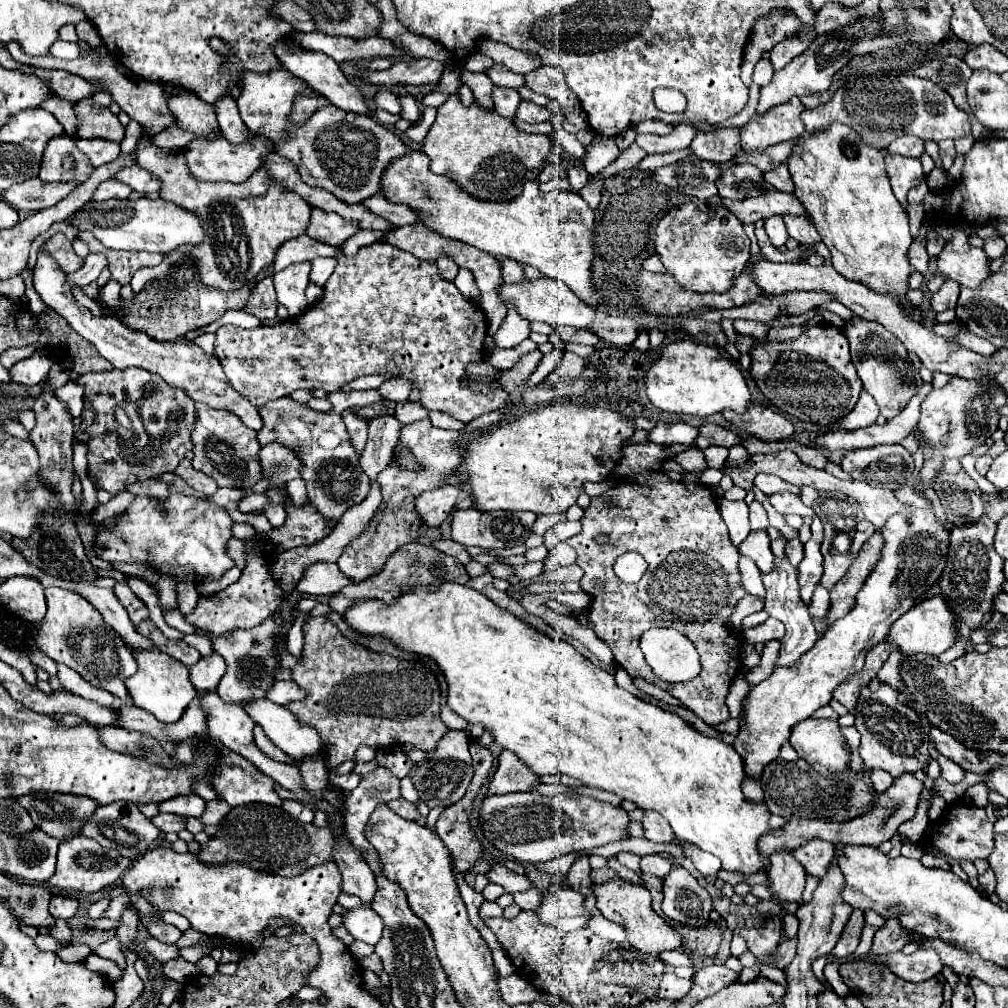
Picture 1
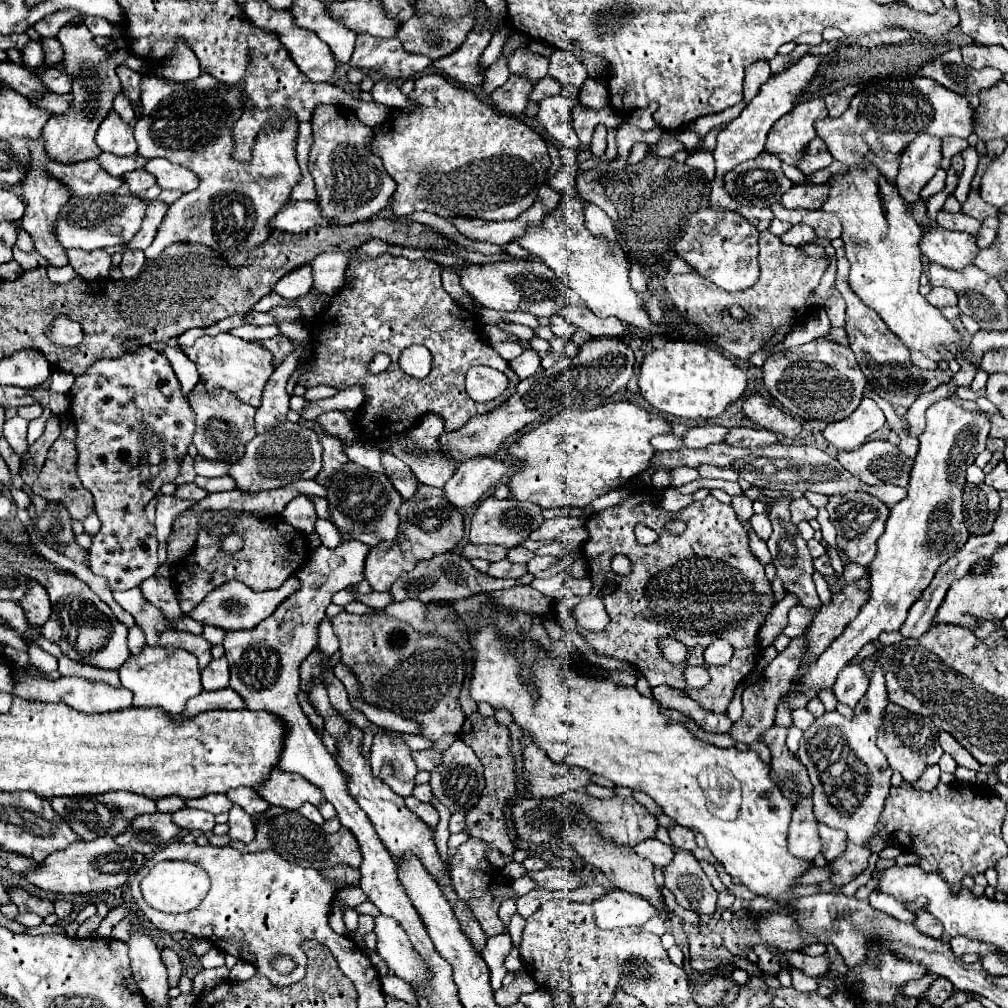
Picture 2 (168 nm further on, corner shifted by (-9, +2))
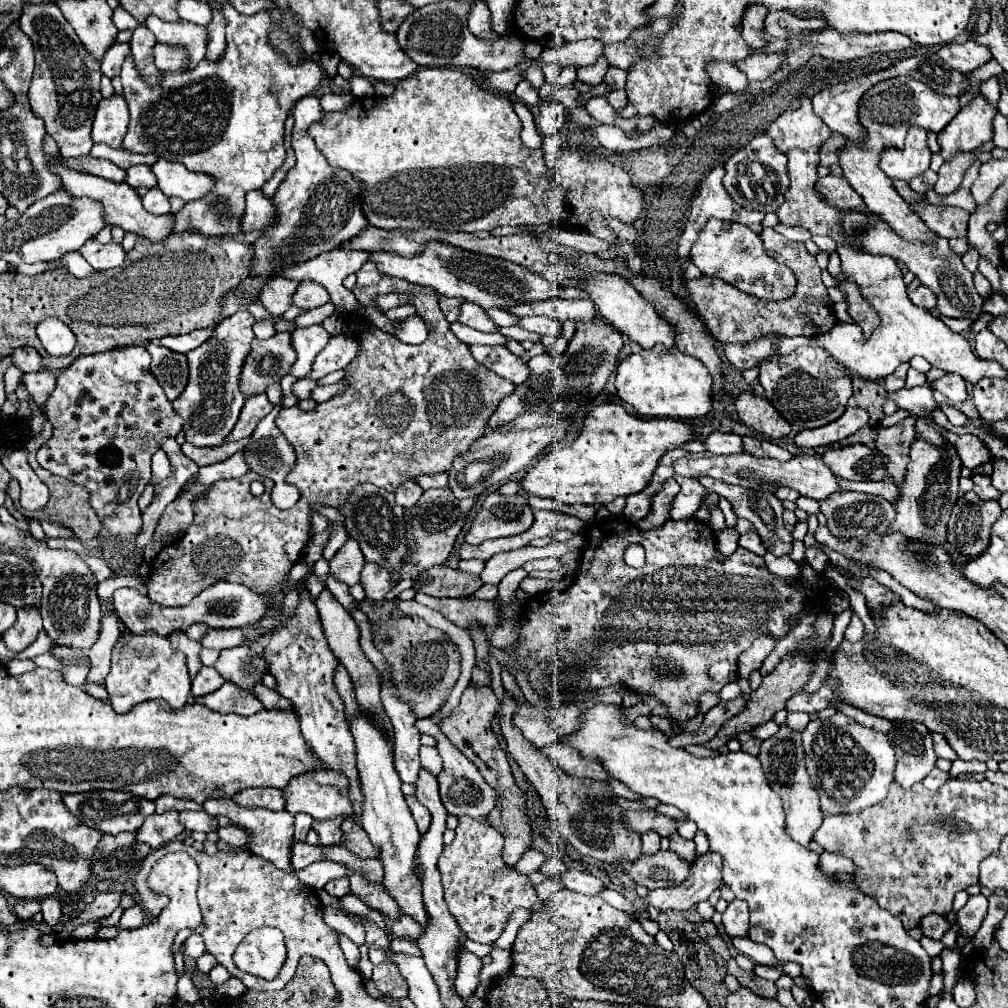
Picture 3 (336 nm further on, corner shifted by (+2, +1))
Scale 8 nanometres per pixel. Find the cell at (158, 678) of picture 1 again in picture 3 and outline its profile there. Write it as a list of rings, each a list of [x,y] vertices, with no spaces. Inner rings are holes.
[[[149,631],[143,635],[129,633],[125,647],[121,651],[113,651],[111,673],[105,679],[105,689],[109,691],[109,703],[117,713],[127,713],[135,705],[151,699],[163,699],[171,707],[179,709],[187,705],[191,697],[191,677],[187,673],[183,653],[171,649],[167,637],[159,637]]]

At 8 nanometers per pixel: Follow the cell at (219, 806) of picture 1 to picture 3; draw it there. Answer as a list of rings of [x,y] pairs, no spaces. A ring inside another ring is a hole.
[[[221,827],[217,831],[217,835],[219,835],[221,841],[225,841],[229,845],[235,845],[235,847],[243,847],[249,841],[247,835],[243,833],[243,829],[239,829],[239,827]]]

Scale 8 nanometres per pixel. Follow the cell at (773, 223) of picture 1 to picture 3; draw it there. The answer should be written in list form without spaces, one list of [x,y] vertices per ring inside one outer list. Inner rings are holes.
[[[777,223],[773,229],[777,233],[781,233],[783,237],[787,237],[789,241],[807,241],[807,239],[811,239],[811,233],[807,229],[803,229],[803,227],[787,227],[783,223]]]

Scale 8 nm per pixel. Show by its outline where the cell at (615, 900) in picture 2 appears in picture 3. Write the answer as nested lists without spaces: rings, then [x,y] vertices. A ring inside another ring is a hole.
[[[707,851],[705,855],[695,859],[695,863],[691,865],[691,877],[687,877],[683,885],[651,891],[645,899],[645,905],[657,905],[661,911],[685,911],[697,905],[699,901],[705,901],[723,883],[721,865],[723,859],[719,857],[719,853]]]

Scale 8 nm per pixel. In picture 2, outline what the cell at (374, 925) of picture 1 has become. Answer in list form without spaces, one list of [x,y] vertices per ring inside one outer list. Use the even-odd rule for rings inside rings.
[[[376,916],[374,934],[378,938],[378,954],[386,960],[388,968],[392,968],[398,978],[406,980],[408,984],[418,984],[428,978],[426,964],[412,950],[408,936],[402,932],[394,918]]]

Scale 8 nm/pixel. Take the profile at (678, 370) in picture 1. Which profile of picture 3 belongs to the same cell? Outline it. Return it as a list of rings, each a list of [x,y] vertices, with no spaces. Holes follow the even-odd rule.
[[[655,345],[653,349],[643,349],[629,355],[617,367],[615,389],[621,401],[635,407],[639,417],[671,417],[671,419],[693,419],[703,417],[711,409],[711,385],[713,379],[699,359],[683,355],[677,347],[667,349],[665,345]]]

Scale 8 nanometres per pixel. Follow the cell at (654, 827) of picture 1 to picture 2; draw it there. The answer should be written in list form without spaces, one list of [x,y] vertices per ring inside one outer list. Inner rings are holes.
[[[674,824],[674,826],[668,828],[668,834],[670,834],[670,838],[672,838],[672,846],[682,848],[682,850],[694,850],[694,848],[696,848],[694,832],[692,832],[692,830]]]

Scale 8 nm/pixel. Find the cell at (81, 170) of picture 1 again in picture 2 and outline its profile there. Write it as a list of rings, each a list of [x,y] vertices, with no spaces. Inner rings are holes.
[[[64,26],[58,36],[64,48],[64,66],[72,74],[72,110],[68,114],[54,114],[44,130],[42,130],[42,140],[44,140],[44,150],[50,160],[60,162],[60,164],[76,164],[76,162],[86,162],[86,160],[96,160],[102,150],[94,142],[94,134],[102,120],[108,116],[112,110],[116,94],[122,90],[120,78],[116,76],[116,66],[118,64],[133,64],[133,69],[144,70],[146,61],[136,58],[127,50],[118,50],[114,56],[106,60],[104,48],[96,46],[92,40],[92,34],[86,26]]]

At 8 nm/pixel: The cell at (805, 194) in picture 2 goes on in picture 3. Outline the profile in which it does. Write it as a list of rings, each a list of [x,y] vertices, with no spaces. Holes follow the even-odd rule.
[[[833,175],[821,177],[817,181],[817,189],[819,193],[825,195],[825,199],[831,205],[839,209],[857,209],[857,211],[865,209],[863,199],[859,197],[859,193],[855,193],[855,189],[849,185],[845,177],[833,177]]]

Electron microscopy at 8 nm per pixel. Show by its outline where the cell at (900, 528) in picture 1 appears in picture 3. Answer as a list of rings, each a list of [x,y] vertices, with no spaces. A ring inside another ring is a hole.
[[[917,437],[917,441],[911,445],[911,461],[907,467],[905,483],[899,487],[901,497],[899,503],[895,505],[897,517],[887,531],[889,533],[901,531],[903,535],[917,541],[943,545],[947,535],[947,521],[959,493],[959,477],[961,477],[961,459],[951,443],[939,449],[927,443],[925,439]]]

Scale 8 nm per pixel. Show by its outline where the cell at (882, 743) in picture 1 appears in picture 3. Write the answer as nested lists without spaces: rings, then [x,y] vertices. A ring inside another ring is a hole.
[[[895,721],[887,737],[897,755],[895,781],[901,787],[911,787],[923,781],[937,761],[931,733],[925,729],[925,725],[913,721]]]

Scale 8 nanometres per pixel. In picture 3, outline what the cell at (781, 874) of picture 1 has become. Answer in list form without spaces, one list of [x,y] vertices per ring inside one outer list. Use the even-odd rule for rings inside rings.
[[[781,725],[773,737],[761,743],[761,753],[757,757],[763,765],[763,773],[771,789],[777,791],[779,797],[783,799],[783,807],[787,813],[787,833],[791,835],[793,841],[801,845],[809,845],[813,833],[819,829],[825,815],[821,811],[819,793],[813,789],[807,767],[805,767],[805,751],[801,745],[801,733],[793,731],[787,725]]]

